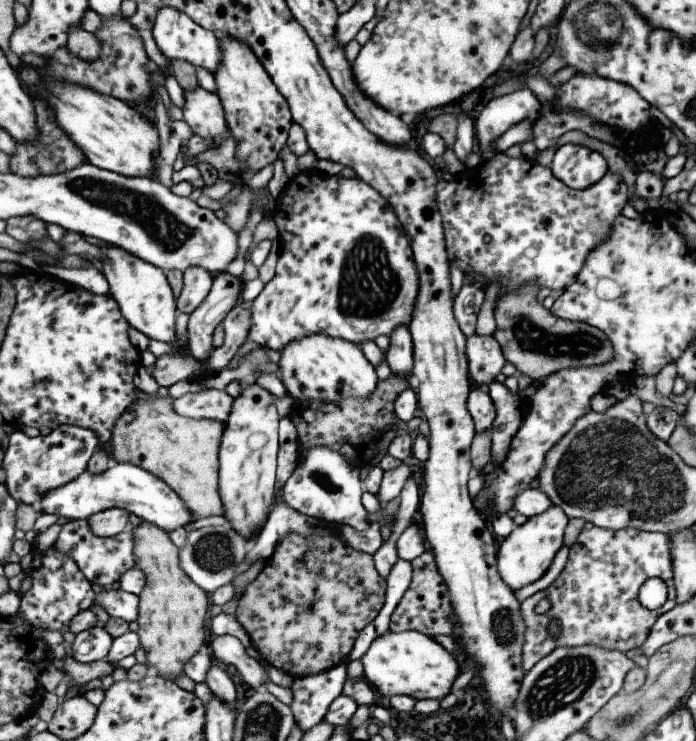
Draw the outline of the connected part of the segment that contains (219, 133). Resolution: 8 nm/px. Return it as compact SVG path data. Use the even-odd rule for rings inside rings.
M200 85L183 93L183 119L190 125L194 135L216 140L215 144L214 141L207 141L209 148L217 147L226 138L228 130L225 112L218 95Z

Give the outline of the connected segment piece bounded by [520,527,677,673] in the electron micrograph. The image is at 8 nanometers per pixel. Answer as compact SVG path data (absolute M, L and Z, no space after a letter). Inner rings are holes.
M593 527L591 530L583 529L583 531L578 536L578 539L576 540L576 543L574 543L569 548L569 555L566 564L564 565L562 572L560 572L560 574L558 575L558 578L556 578L556 580L554 580L554 582L552 582L550 586L547 586L545 589L536 592L520 604L520 614L522 615L524 624L526 625L526 630L524 633L524 644L522 645L521 650L523 672L527 673L541 658L548 656L548 654L550 654L556 647L581 647L582 645L594 645L603 649L617 650L622 653L628 652L632 649L639 649L640 646L642 646L642 642L644 642L644 640L648 638L650 628L652 628L652 625L654 624L654 622L656 622L656 619L661 614L664 614L671 608L674 608L674 606L676 605L677 594L675 591L675 580L673 577L673 560L671 558L670 539L668 538L668 535L665 535L664 533L641 531L633 528L625 528L617 531L603 529L600 527ZM652 577L658 577L659 579L662 579L667 586L666 602L657 609L646 608L645 606L642 606L642 603L638 600L638 591L640 590L640 587L642 586L642 584L644 584L644 582L646 582L646 580L651 579ZM544 598L546 598L546 600L550 602L550 608L543 614L537 614L536 606L538 606L538 602L540 602L540 600L544 600ZM552 619L556 619L561 626L561 635L557 638L554 638L553 636L547 634L548 623Z

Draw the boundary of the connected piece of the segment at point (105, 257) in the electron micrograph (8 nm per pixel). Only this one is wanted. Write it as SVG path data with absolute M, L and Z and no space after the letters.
M114 245L98 248L101 252L102 272L110 287L109 294L118 303L129 326L138 329L149 339L176 341L174 324L178 315L177 303L166 279L166 272L123 248Z

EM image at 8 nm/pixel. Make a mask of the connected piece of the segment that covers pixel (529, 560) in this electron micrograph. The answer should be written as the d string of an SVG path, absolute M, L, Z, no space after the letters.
M554 504L539 515L530 517L526 523L514 528L505 538L498 540L497 569L502 580L513 590L540 580L552 564L556 553L564 547L564 528L569 516Z

